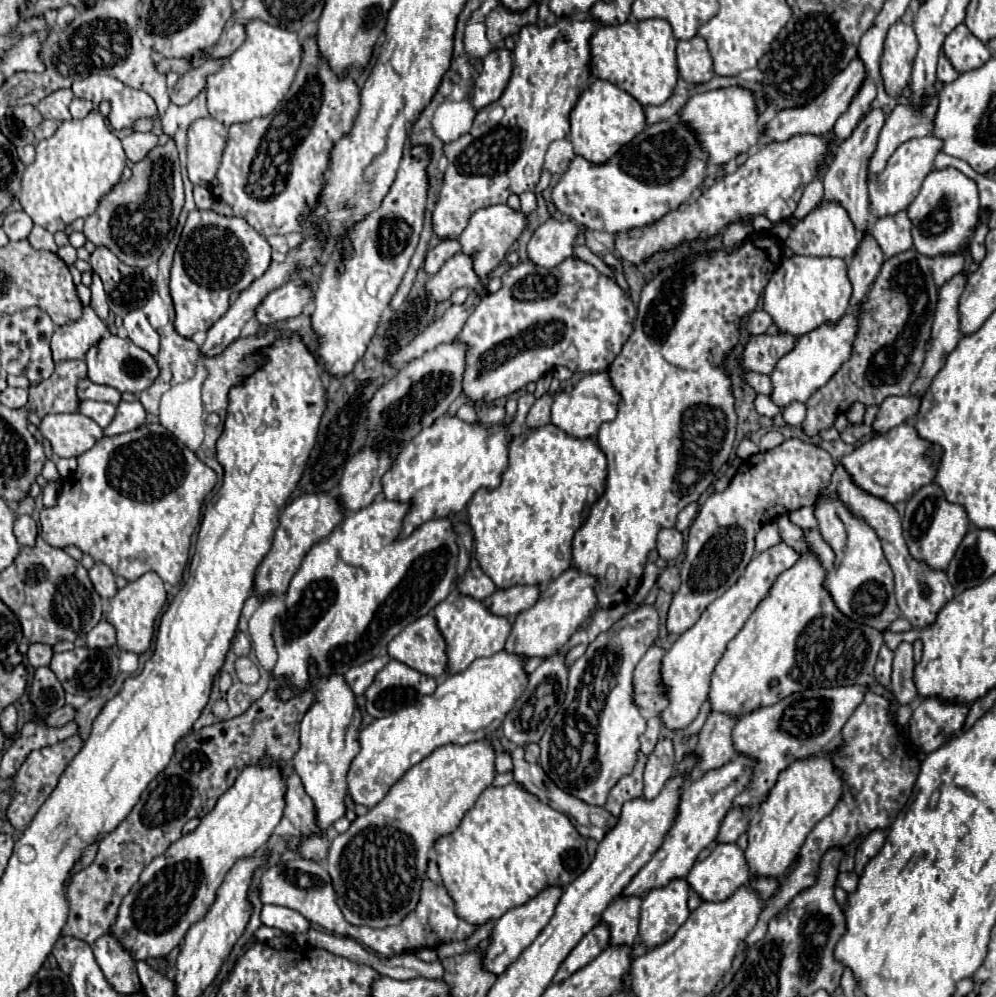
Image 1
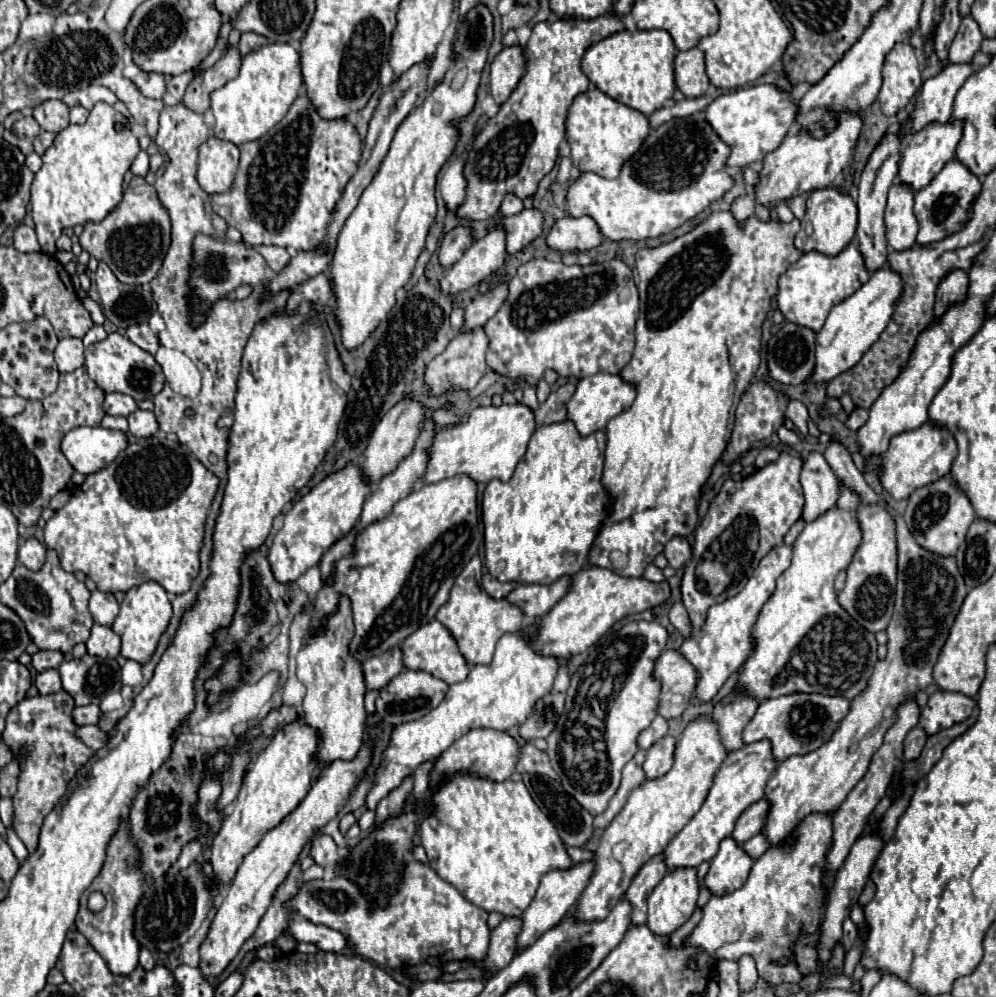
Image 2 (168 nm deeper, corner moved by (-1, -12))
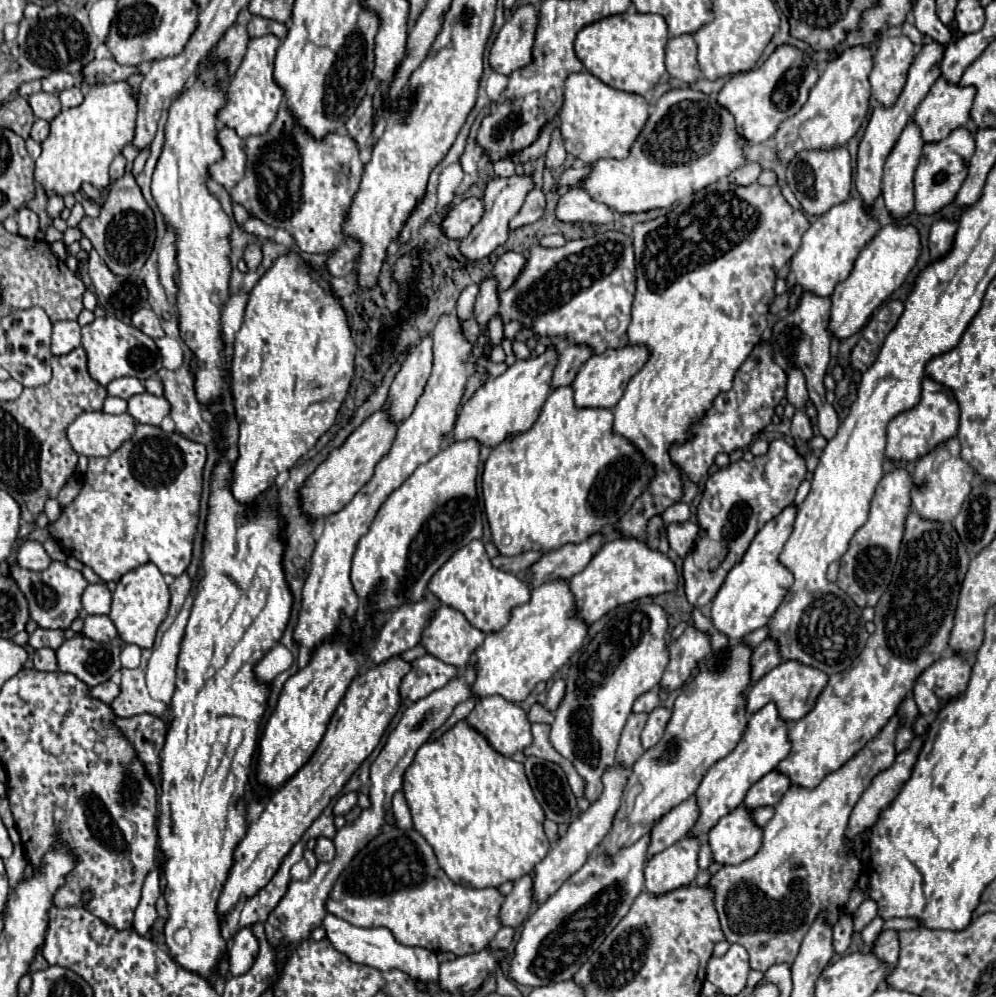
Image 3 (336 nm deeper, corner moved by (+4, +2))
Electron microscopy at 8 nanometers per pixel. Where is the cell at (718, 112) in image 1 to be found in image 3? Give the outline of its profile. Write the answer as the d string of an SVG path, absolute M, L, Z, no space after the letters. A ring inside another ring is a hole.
M779 46L763 66L735 74L731 80L727 80L717 94L717 102L733 114L739 136L751 144L759 144L775 134L779 122L795 116L801 110L817 80L817 64L807 52L793 46Z

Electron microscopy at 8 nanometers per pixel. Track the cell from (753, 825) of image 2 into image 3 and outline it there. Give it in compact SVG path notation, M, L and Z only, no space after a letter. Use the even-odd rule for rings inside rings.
M773 770L749 788L749 792L743 800L743 806L749 812L753 812L755 808L761 808L761 806L777 806L787 790L789 790L789 778Z

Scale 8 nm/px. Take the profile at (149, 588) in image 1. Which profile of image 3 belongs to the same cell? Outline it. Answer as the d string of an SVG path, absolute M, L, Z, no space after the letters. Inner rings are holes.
M149 562L123 574L123 578L117 582L109 618L117 626L121 640L125 640L127 644L135 644L139 648L153 648L157 628L165 620L167 608L169 608L169 588L159 568Z

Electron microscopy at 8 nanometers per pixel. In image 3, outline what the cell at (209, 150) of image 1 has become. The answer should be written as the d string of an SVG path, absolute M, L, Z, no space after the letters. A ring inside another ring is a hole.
M225 126L217 130L217 142L223 150L223 158L213 162L207 170L215 182L219 182L221 186L231 190L231 186L235 186L243 178L245 142L243 142L243 138L239 138L235 134L235 130L225 128Z

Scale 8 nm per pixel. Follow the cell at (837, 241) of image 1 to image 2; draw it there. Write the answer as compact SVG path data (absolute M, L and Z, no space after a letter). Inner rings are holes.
M834 186L812 190L806 198L806 216L802 218L802 228L794 240L796 248L800 248L802 252L818 250L822 254L836 256L854 238L856 220L858 220L858 208L856 208L856 202L852 200L850 194L844 194Z

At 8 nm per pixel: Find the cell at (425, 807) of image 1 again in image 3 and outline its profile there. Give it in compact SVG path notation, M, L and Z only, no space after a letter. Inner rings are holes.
M481 698L467 716L467 722L503 756L513 756L531 744L531 724L527 714L505 698Z

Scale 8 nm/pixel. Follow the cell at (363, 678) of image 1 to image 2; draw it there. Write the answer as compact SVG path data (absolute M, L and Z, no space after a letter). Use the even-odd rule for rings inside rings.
M400 646L390 648L388 652L384 652L380 656L372 656L372 660L366 660L362 664L364 680L366 680L366 690L384 688L384 684L388 684L392 678L396 678L404 668L406 666L402 662Z

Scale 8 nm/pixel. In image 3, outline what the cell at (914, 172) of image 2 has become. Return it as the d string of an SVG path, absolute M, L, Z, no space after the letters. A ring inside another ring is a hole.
M939 78L913 114L913 122L919 126L923 142L937 144L953 130L969 124L969 110L973 98L973 86L959 88Z

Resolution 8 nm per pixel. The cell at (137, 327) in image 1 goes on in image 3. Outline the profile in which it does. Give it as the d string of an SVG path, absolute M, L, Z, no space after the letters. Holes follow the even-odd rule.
M149 308L137 310L131 320L133 320L133 326L135 326L135 328L139 328L143 334L147 334L147 336L151 336L151 338L161 338L161 336L165 336L165 332L163 332L163 328L161 328L161 324L159 324L159 318L157 318L155 312L149 310Z

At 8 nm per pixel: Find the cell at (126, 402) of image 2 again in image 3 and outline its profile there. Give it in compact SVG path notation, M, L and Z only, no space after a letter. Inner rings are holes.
M115 378L115 380L111 380L105 388L107 388L109 396L119 396L119 398L123 398L123 400L129 400L129 398L135 396L135 394L145 392L143 384L141 384L137 378Z

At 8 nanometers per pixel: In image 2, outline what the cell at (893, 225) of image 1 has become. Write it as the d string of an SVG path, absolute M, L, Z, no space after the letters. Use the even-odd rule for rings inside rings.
M892 184L886 206L886 238L894 250L908 250L916 242L918 220L914 216L914 190L908 184Z

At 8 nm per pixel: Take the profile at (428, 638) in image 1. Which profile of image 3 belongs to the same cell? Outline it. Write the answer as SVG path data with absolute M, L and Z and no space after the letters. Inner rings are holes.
M441 604L423 628L419 644L427 654L433 654L445 664L465 670L471 654L475 652L475 646L479 646L483 638L485 634L481 630L475 630L463 618L463 614Z

